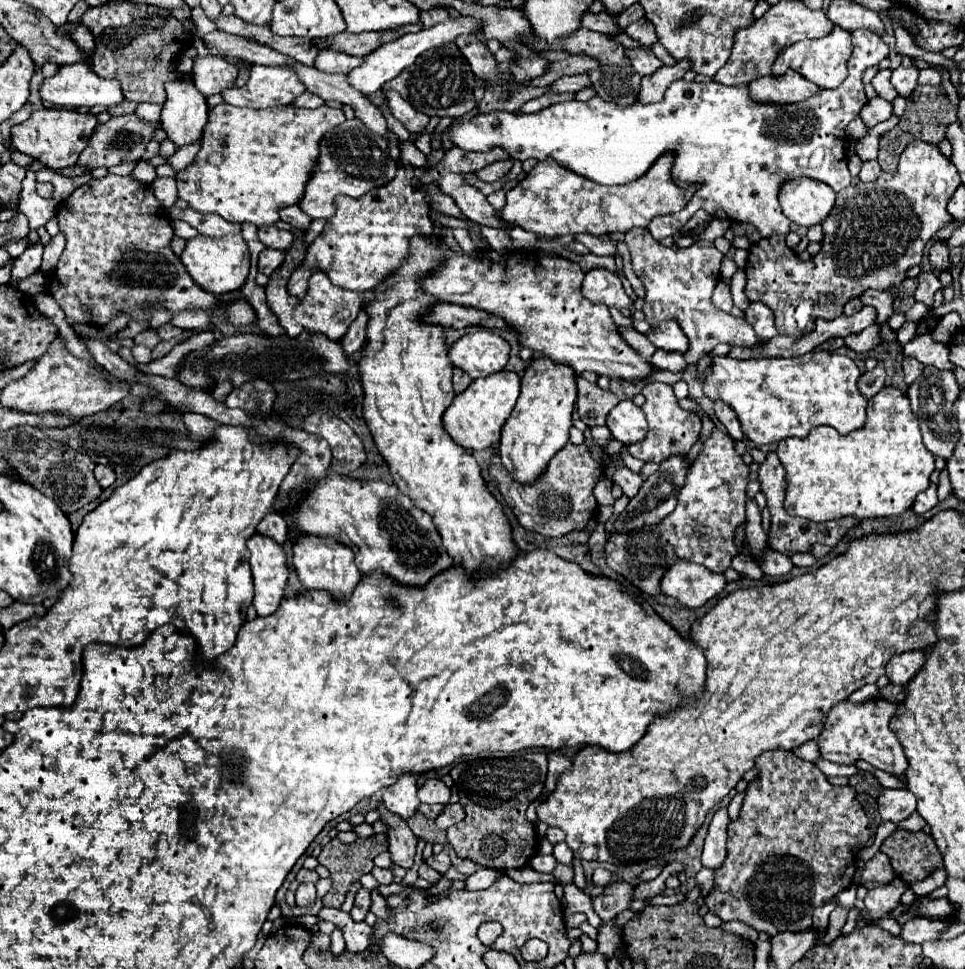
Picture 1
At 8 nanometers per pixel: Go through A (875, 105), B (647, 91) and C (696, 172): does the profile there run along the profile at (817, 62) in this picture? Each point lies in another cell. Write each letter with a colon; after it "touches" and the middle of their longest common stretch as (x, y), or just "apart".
A: apart
B: apart
C: touches (847, 66)

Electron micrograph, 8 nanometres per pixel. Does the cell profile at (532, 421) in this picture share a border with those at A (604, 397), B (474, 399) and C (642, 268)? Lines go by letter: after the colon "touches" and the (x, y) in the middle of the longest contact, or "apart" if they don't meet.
A: touches (577, 390)
B: touches (510, 412)
C: apart

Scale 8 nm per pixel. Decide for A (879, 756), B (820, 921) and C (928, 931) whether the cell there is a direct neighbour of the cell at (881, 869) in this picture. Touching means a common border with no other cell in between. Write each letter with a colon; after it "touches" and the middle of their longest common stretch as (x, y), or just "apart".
A: apart
B: apart
C: apart

